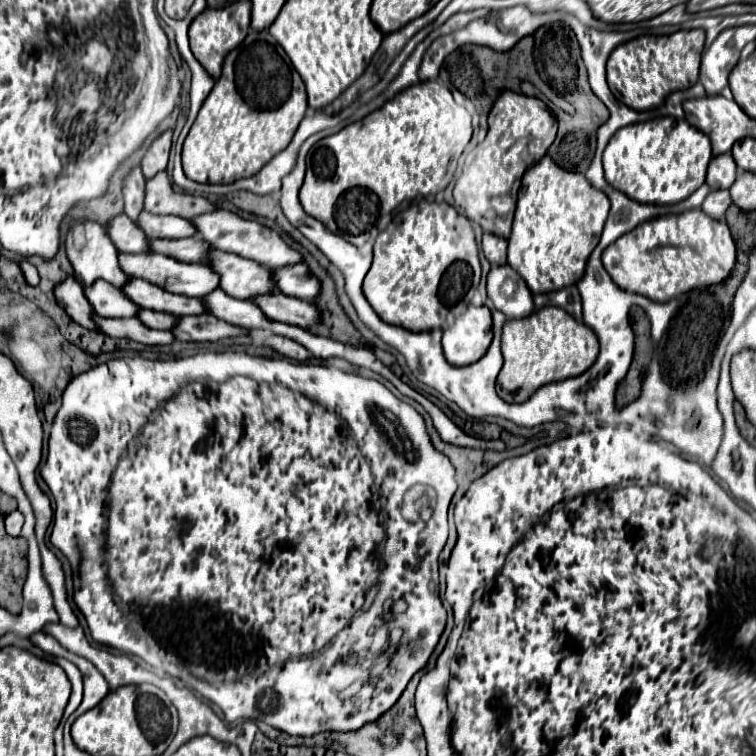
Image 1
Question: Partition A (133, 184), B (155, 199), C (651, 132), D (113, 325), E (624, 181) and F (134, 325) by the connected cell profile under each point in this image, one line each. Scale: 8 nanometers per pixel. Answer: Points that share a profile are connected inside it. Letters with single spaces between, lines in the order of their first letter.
A
B
C E
D F

